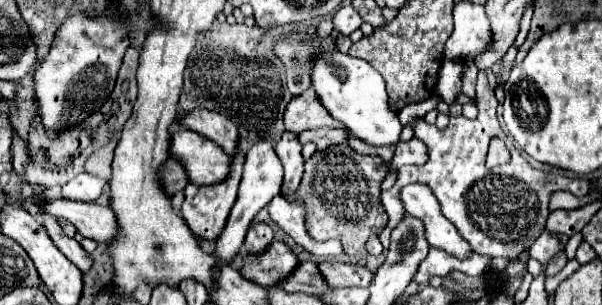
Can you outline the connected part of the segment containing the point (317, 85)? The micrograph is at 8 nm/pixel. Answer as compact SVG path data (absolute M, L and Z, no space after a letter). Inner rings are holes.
M334 52L332 56L320 56L314 62L312 86L332 118L340 120L356 138L370 146L398 144L404 126L400 124L396 112L392 112L388 106L388 94L382 76L368 62L350 58L342 52Z

